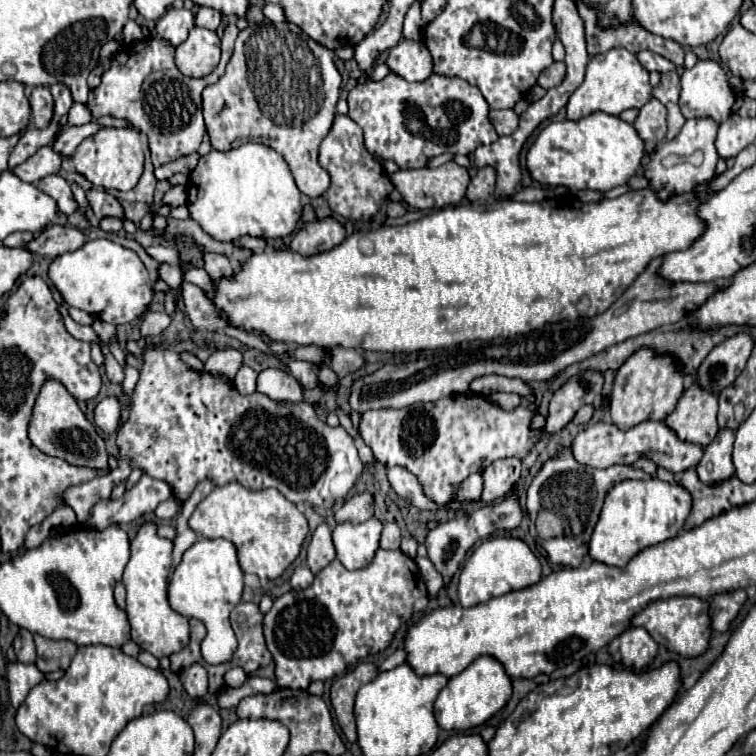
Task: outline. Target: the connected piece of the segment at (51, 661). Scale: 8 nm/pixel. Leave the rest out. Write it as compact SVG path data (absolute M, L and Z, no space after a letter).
M35 635L35 645L37 645L37 661L35 661L35 665L43 673L51 673L51 671L57 671L57 669L67 669L71 657L77 651L75 643L47 641L41 635Z

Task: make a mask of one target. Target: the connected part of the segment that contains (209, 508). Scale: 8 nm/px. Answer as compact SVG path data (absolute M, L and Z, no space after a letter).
M227 483L223 487L215 487L193 511L191 519L189 519L189 527L203 535L205 539L227 539L237 547L237 555L239 555L239 565L243 569L243 573L253 573L259 579L277 579L299 555L301 545L305 535L309 533L307 527L307 519L303 517L303 513L291 503L287 501L277 489L259 489L259 491L251 491L247 487L243 487L241 483Z

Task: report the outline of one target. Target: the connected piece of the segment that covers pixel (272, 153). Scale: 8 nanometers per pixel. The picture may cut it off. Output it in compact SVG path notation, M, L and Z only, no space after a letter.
M243 143L241 147L231 149L227 153L211 149L205 157L199 159L197 167L189 175L187 201L189 201L187 209L191 213L191 219L197 221L205 233L227 243L243 235L267 237L267 239L285 237L295 231L297 221L301 217L301 209L303 209L301 191L293 181L289 165L275 149L263 143Z

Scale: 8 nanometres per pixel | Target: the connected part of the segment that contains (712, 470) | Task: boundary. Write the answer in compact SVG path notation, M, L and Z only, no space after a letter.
M721 429L717 433L717 439L705 447L705 455L697 465L697 473L703 483L719 483L735 475L731 463L733 441L735 441L735 431Z

